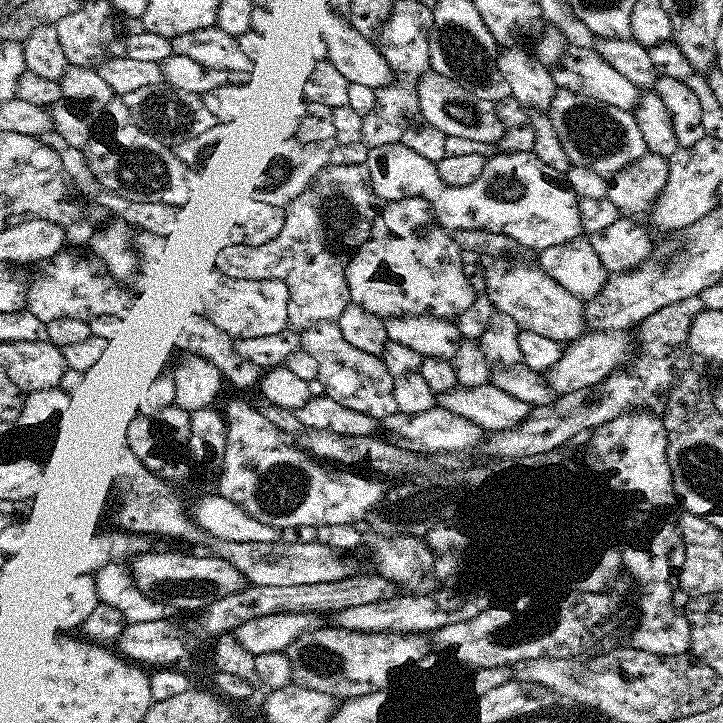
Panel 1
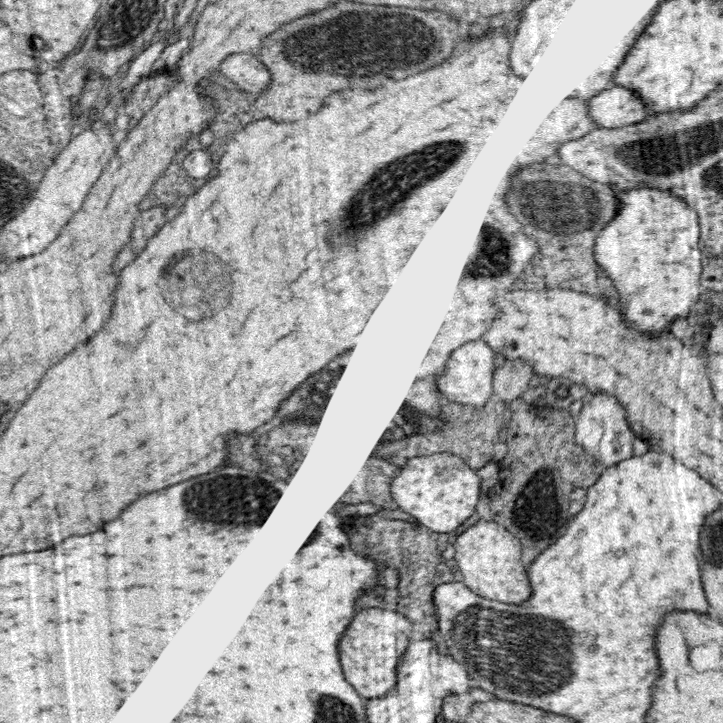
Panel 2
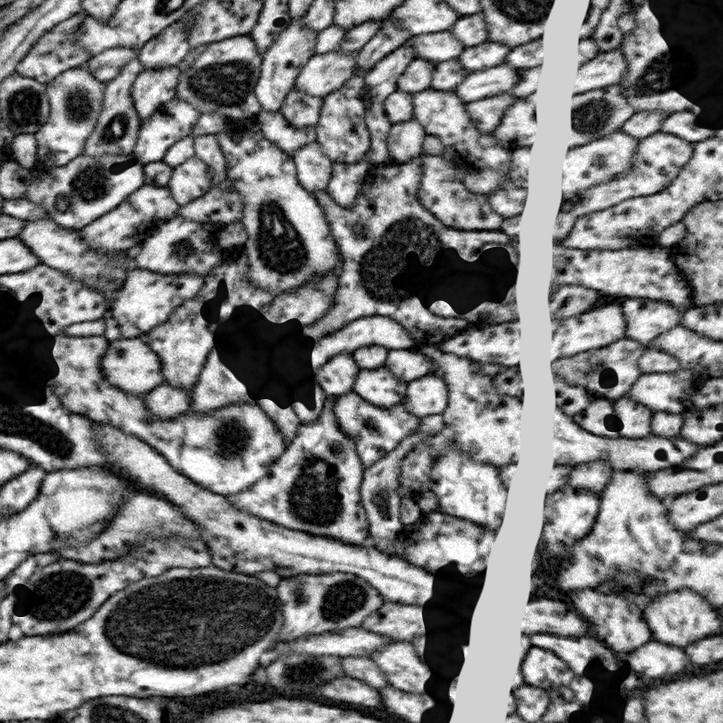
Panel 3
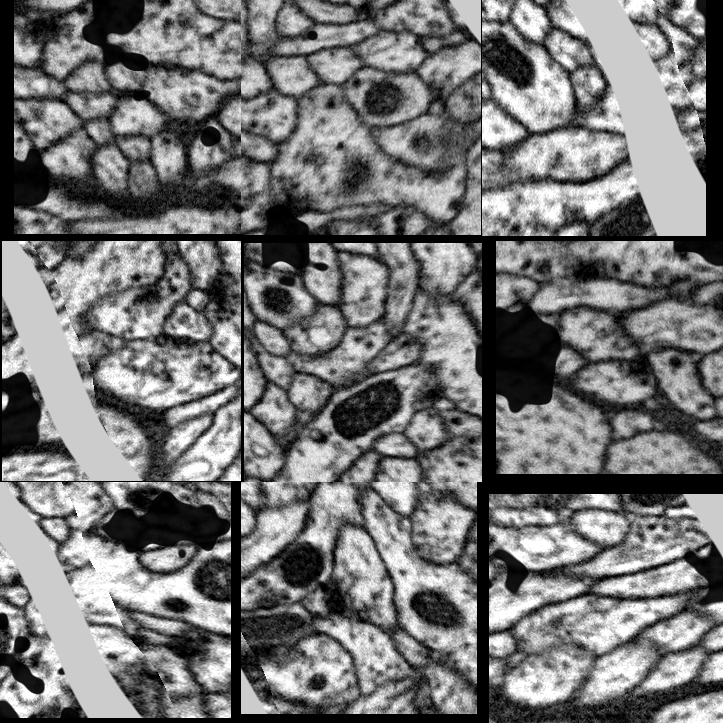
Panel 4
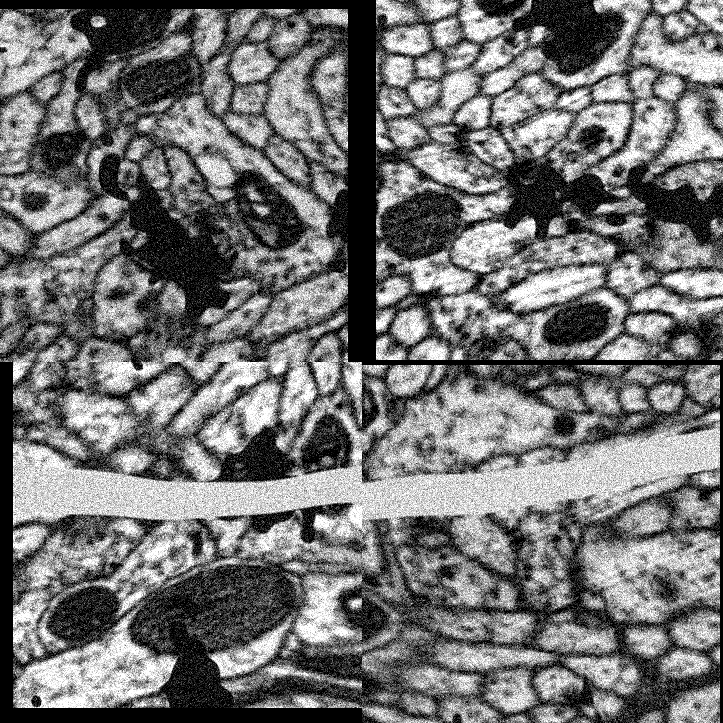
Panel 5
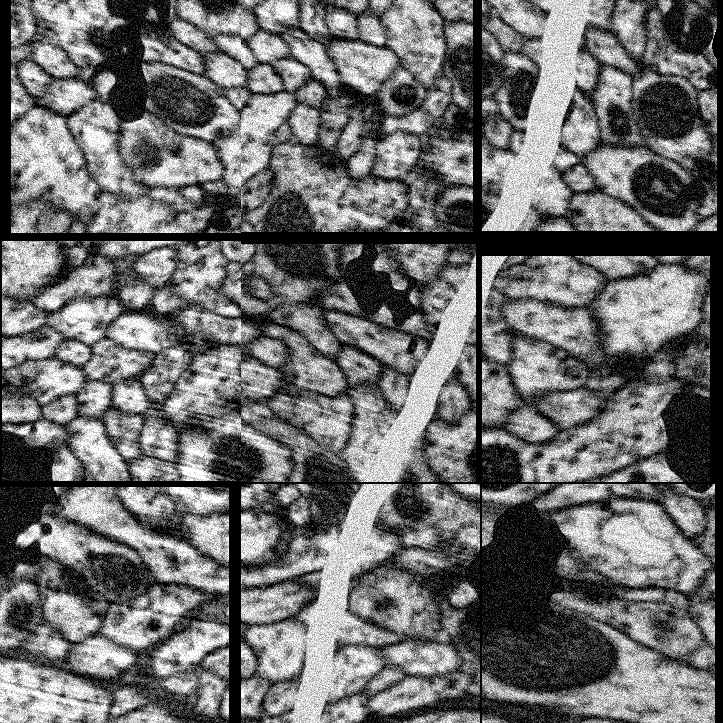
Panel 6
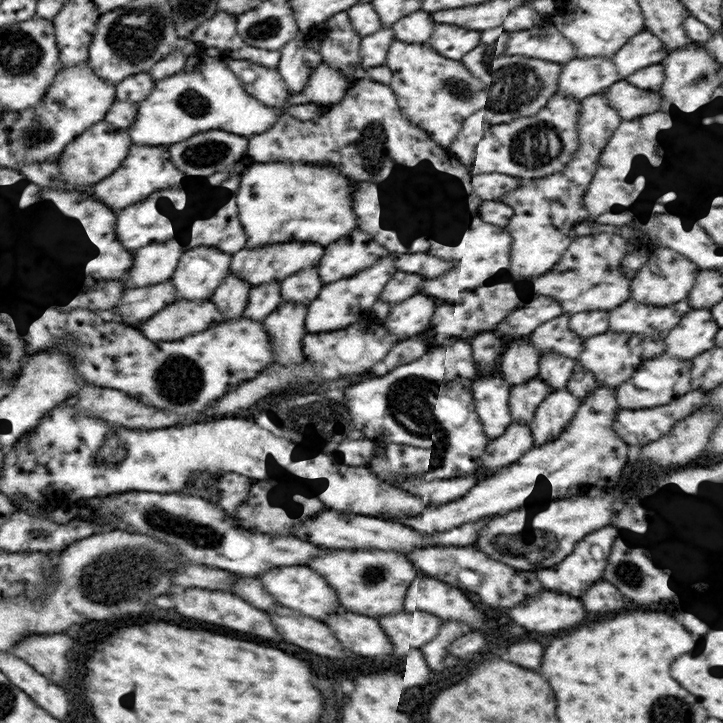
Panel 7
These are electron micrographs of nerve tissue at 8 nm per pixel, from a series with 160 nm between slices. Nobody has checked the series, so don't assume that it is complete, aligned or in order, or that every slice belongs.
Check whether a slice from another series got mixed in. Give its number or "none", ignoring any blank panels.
2

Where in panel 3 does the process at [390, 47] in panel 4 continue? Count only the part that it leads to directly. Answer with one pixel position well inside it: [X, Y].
[483, 85]

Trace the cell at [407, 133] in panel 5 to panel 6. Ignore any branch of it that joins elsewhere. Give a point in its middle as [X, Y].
[304, 120]

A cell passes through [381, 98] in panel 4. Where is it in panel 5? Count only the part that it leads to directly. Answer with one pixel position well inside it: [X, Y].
[530, 96]

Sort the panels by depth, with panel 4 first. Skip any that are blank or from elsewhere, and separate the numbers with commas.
4, 1, 7, 6, 3, 5

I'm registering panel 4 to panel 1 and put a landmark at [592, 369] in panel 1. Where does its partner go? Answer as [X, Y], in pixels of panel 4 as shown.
[314, 509]

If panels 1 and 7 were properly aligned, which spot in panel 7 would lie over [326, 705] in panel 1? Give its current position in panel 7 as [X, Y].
[367, 617]

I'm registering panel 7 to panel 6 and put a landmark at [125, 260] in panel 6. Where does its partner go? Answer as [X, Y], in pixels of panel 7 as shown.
[539, 236]

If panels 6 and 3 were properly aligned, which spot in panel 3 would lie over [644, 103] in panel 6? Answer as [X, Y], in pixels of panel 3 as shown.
[103, 99]

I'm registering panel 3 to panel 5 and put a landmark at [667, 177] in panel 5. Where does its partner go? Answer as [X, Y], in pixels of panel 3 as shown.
[691, 223]

